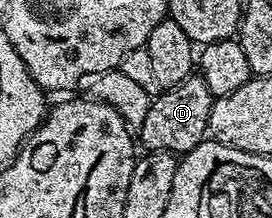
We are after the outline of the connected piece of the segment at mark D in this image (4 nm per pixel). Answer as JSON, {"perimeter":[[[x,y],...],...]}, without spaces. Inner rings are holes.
{"perimeter":[[[193,72],[185,80],[181,80],[181,84],[166,87],[150,99],[150,106],[145,115],[145,120],[137,128],[137,138],[141,143],[144,151],[164,150],[176,156],[182,156],[190,152],[193,148],[197,148],[208,137],[209,131],[209,112],[213,95],[209,92],[209,84],[205,84],[205,80],[199,77],[198,73]]]}

